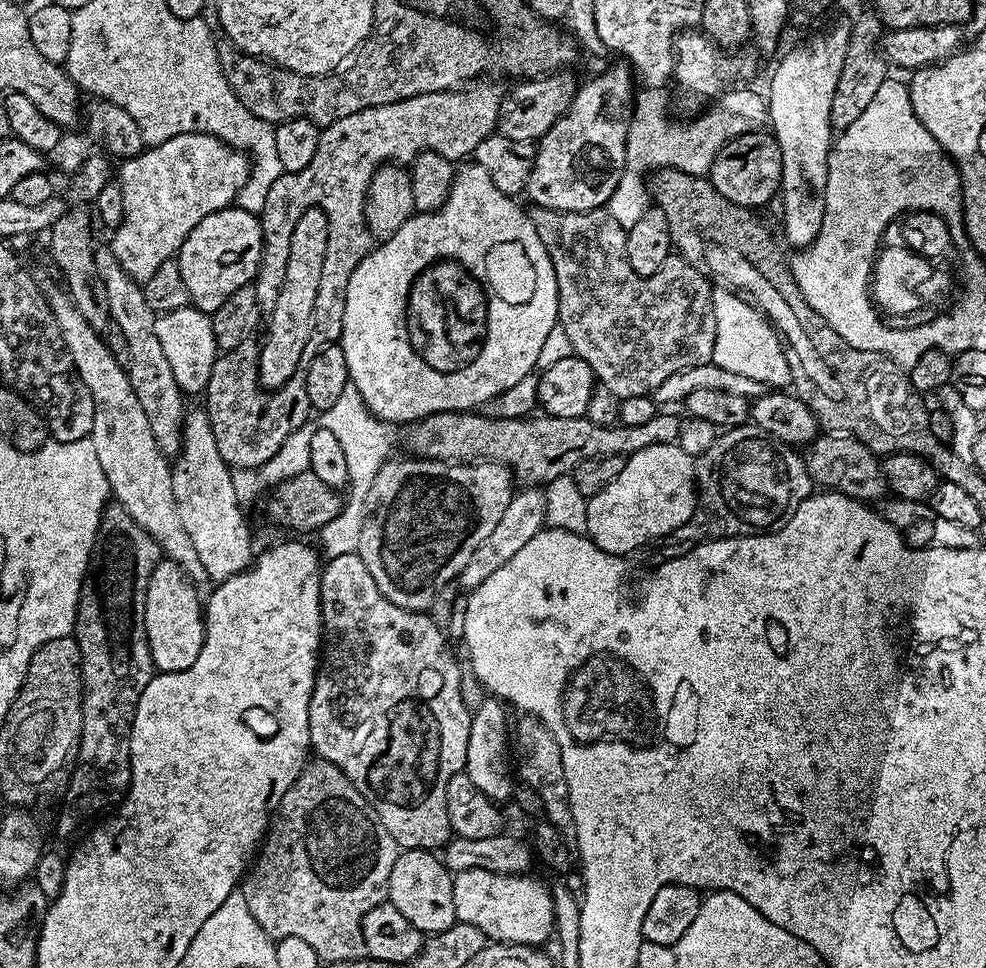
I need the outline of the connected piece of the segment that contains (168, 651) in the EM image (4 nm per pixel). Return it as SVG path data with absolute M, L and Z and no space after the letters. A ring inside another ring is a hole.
M161 559L160 563L154 566L154 574L150 574L150 586L146 590L146 638L150 646L152 662L157 673L161 672L181 672L190 666L194 666L194 658L204 645L204 622L205 613L202 611L202 596L198 593L197 585L192 583L182 566L178 566L173 560Z

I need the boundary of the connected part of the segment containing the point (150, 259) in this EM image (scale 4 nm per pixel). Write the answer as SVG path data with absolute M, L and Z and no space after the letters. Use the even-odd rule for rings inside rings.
M191 132L178 134L161 144L145 147L136 157L125 159L118 168L118 182L122 186L124 217L111 233L110 247L130 278L143 282L162 266L162 262L173 259L179 253L182 242L210 214L229 207L248 181L250 160L239 148L232 148L217 136Z

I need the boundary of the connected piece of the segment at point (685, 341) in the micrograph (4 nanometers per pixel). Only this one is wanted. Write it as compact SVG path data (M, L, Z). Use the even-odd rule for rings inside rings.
M535 206L527 209L527 214L532 219L534 230L538 230L538 238L542 238L542 246L550 254L550 262L554 266L556 275L556 285L558 286L558 328L570 337L570 346L573 353L578 358L582 358L590 366L590 370L597 378L599 387L610 390L610 394L620 400L634 398L635 396L647 396L670 374L678 374L678 370L686 370L690 366L702 366L712 363L714 354L714 342L716 341L716 323L714 322L714 306L712 305L713 285L707 276L690 262L686 262L684 257L673 254L662 262L662 266L656 271L654 276L639 276L630 270L630 262L626 262L626 230L614 222L614 218L606 210L593 210L591 212L563 212L553 208L538 208Z

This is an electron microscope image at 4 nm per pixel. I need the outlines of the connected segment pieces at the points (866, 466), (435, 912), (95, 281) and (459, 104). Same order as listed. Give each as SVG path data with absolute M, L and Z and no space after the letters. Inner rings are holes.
M825 431L803 445L802 455L813 485L821 489L841 492L865 502L880 502L889 495L881 457L870 451L858 438L843 432Z
M409 848L401 851L400 857L394 862L394 870L390 870L388 900L394 906L398 906L403 916L422 933L435 934L442 930L450 930L450 926L458 923L454 910L453 879L453 873L448 871L447 864L435 851L426 848Z
M72 206L52 228L48 229L46 239L48 239L48 252L52 255L57 270L60 271L59 279L74 306L78 306L78 314L82 314L88 325L102 334L108 329L111 314L109 299L106 298L106 286L100 280L98 270L95 269L97 245L92 244L92 224L94 225L94 216L87 207Z
M472 82L451 92L431 92L418 94L414 98L400 99L398 102L384 103L382 106L367 107L356 114L348 114L336 122L325 125L320 132L318 147L314 156L303 170L284 172L277 182L270 186L266 194L265 205L259 212L260 229L263 230L263 252L256 271L254 287L258 294L261 313L267 314L274 310L274 302L278 302L278 294L282 290L282 282L286 279L286 260L290 256L290 236L302 214L310 208L320 208L330 226L330 238L326 242L326 263L322 265L322 282L318 282L318 298L314 301L312 329L306 342L306 350L302 350L300 368L294 370L294 378L286 382L286 386L275 390L260 387L258 374L258 358L260 349L255 343L249 342L229 352L220 352L214 362L214 370L210 370L210 382L204 391L204 409L210 418L210 426L214 430L214 442L218 442L218 454L228 463L228 467L261 468L278 450L282 450L282 442L294 434L294 430L305 427L309 423L308 415L313 411L310 397L306 395L306 370L310 370L310 361L318 350L328 344L335 344L342 334L342 317L346 315L346 288L350 286L350 274L366 258L374 247L374 237L364 217L364 199L368 196L370 178L386 163L409 165L422 151L434 151L453 162L460 162L471 157L479 144L486 137L493 135L499 125L500 108L503 100L502 92L492 82Z

